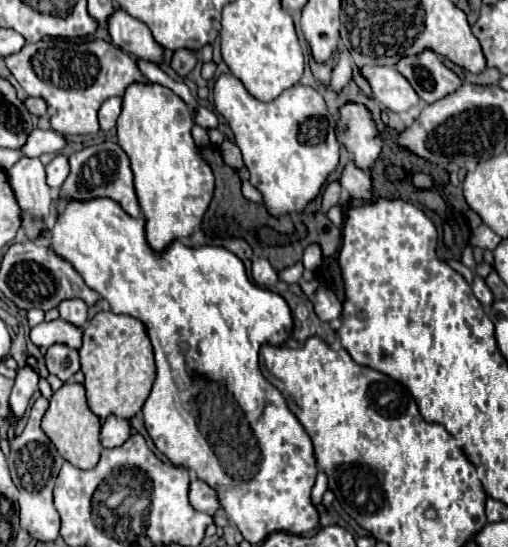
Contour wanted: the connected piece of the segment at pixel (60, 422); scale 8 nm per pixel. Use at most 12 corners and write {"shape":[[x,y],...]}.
{"shape":[[65,382],[43,432],[59,454],[91,470],[101,454],[99,418],[85,388]]}

